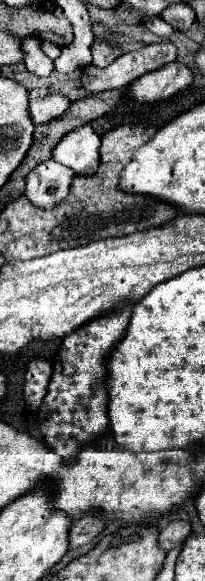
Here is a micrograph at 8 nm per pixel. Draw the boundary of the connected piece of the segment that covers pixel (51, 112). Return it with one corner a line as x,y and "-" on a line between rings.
46,95
46,97
38,97
30,101
30,119
34,125
42,125
48,123
56,117
60,117
66,109
70,107
70,99
64,95

